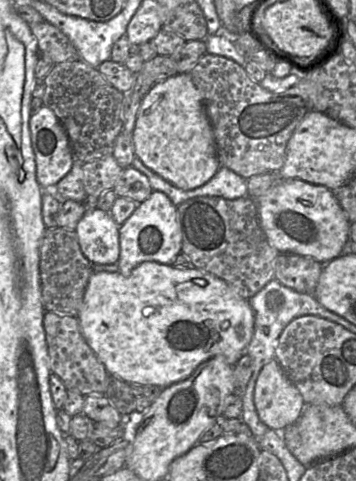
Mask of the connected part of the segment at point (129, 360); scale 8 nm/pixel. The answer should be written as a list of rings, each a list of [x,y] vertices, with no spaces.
[[[145,261],[129,276],[119,271],[95,272],[89,279],[78,321],[87,343],[110,375],[129,385],[166,388],[187,379],[200,364],[215,356],[223,356],[234,366],[247,353],[255,316],[248,300],[220,278],[197,268],[180,270]]]

